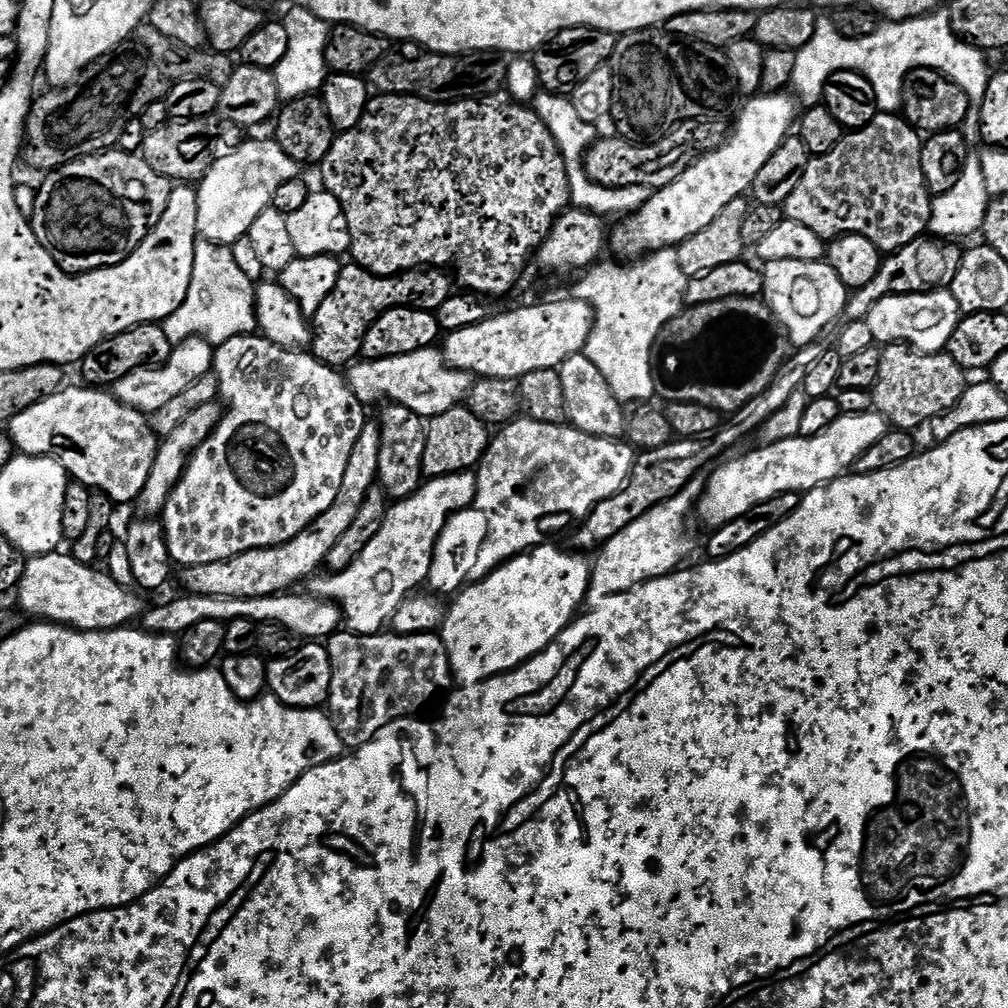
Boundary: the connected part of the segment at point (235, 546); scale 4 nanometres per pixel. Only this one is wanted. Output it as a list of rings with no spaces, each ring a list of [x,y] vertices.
[[[260,372],[257,376],[244,376],[237,382],[236,389],[232,392],[232,405],[221,415],[220,424],[212,431],[212,435],[192,453],[188,469],[170,494],[168,505],[163,510],[162,523],[173,565],[198,566],[222,562],[246,550],[273,548],[285,544],[310,527],[323,512],[330,510],[330,506],[334,506],[334,498],[338,498],[338,490],[342,490],[342,478],[346,475],[346,466],[350,462],[350,453],[354,451],[354,442],[358,442],[358,434],[362,434],[366,423],[366,405],[350,391],[347,379],[343,375],[324,372],[312,372],[309,376],[300,377],[287,376],[284,372]]]

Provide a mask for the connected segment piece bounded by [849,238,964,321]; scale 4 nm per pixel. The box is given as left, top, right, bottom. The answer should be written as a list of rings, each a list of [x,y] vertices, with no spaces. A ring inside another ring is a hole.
[[[922,238],[891,253],[881,263],[878,274],[849,297],[851,320],[867,319],[870,310],[882,298],[949,287],[955,279],[964,255],[963,249],[959,248],[960,246],[953,241]]]

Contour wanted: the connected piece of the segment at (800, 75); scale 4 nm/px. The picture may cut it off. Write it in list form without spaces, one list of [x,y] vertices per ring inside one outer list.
[[[937,10],[926,16],[920,16],[918,19],[881,23],[874,34],[870,34],[870,38],[866,39],[846,38],[837,30],[829,17],[822,16],[817,19],[813,38],[796,55],[791,87],[803,107],[812,107],[823,101],[825,86],[834,73],[854,71],[864,75],[872,84],[879,111],[884,114],[894,114],[902,107],[904,84],[907,77],[915,70],[934,70],[963,88],[969,97],[970,116],[976,118],[979,117],[982,110],[982,103],[985,102],[986,90],[992,77],[984,56],[985,53],[981,49],[957,38],[953,32],[952,20],[946,10]]]

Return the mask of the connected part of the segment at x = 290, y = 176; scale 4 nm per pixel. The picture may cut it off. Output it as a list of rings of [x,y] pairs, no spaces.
[[[275,139],[248,140],[237,146],[233,152],[217,155],[210,170],[198,181],[196,197],[198,198],[198,233],[203,239],[236,246],[247,237],[254,218],[262,210],[272,207],[272,199],[282,182],[297,179],[298,165],[292,161],[290,154],[278,146]]]

